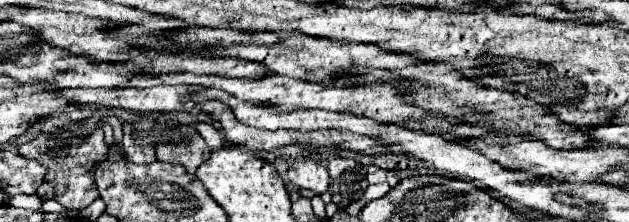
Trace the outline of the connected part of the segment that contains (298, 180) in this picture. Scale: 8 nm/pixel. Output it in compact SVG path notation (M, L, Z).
M300 161L288 169L288 179L304 189L310 189L316 195L322 195L328 189L328 169L316 161Z

